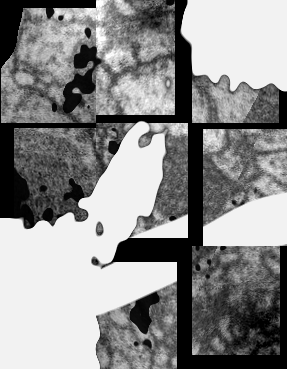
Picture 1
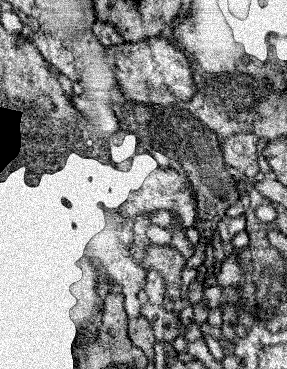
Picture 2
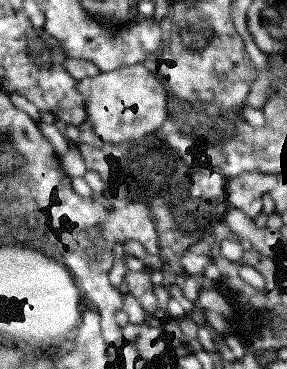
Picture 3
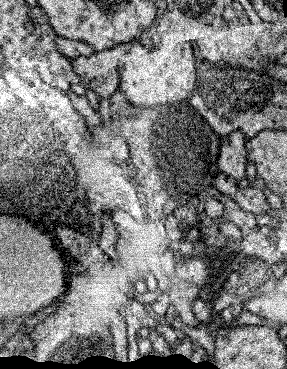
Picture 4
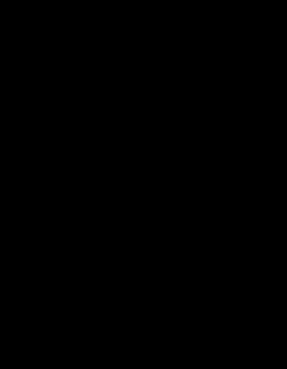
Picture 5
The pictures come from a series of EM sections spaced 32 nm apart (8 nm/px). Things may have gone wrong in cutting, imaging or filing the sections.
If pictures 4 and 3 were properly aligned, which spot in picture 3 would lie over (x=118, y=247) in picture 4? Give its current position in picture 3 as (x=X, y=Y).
(x=130, y=281)

